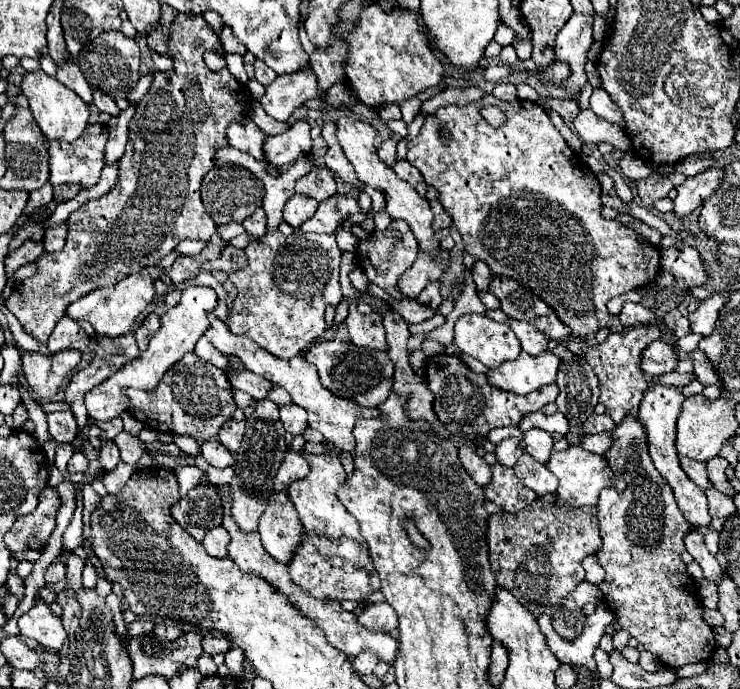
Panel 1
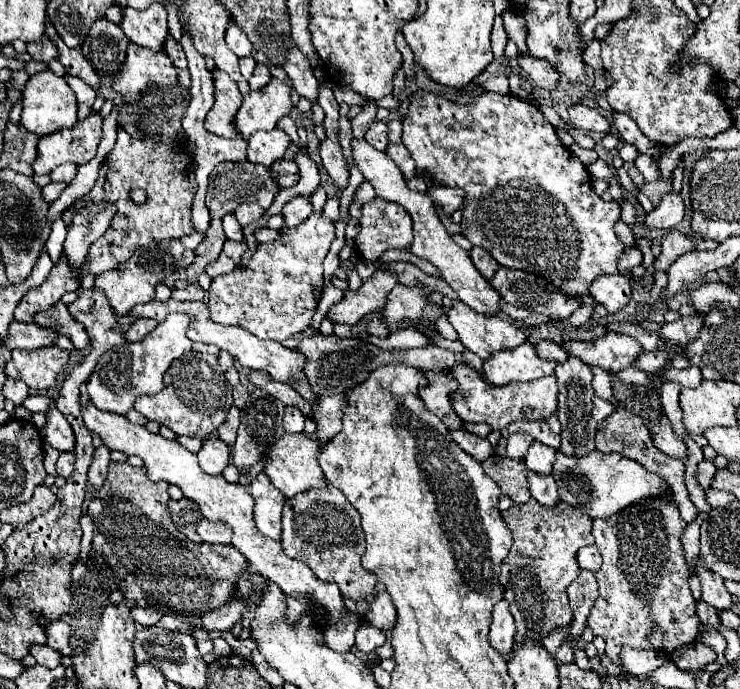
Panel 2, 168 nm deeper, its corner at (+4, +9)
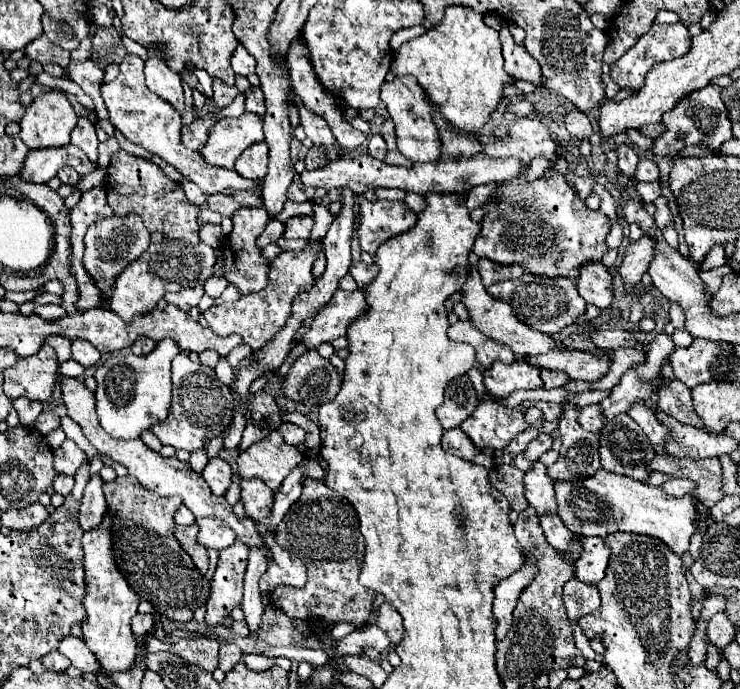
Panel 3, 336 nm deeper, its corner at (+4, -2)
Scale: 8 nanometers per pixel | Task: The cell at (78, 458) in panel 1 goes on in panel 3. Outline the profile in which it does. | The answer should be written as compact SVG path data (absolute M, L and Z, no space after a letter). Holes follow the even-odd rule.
M56 475L56 479L54 479L54 491L56 493L66 497L72 491L72 487L74 487L74 477L70 477L70 475Z

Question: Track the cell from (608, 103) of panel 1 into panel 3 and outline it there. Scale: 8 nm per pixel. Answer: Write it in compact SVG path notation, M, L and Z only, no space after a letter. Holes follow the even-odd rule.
M640 159L638 169L636 169L636 179L638 181L656 181L660 177L658 165L650 159Z

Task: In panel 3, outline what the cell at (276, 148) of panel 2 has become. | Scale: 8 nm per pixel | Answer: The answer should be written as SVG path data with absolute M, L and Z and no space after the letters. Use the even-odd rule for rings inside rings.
M254 143L250 145L234 167L242 177L262 181L268 171L268 145L266 143Z

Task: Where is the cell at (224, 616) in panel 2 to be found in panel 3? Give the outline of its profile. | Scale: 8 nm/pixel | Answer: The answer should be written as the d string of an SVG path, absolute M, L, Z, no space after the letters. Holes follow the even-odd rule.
M236 541L232 547L220 551L220 561L212 579L212 595L208 599L206 625L220 627L232 609L242 603L244 571L248 563L248 547Z

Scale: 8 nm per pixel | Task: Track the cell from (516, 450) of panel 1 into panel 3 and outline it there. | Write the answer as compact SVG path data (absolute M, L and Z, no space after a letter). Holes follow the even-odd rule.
M542 433L542 435L538 435L536 439L532 439L532 441L528 443L528 447L526 447L526 451L524 451L524 459L530 461L530 463L534 463L534 461L538 461L538 457L540 457L542 453L546 453L550 447L552 447L552 435Z

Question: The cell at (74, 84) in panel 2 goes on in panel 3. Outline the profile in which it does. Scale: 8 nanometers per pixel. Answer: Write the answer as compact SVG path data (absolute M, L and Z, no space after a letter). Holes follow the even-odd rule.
M78 117L78 125L72 131L72 145L80 147L94 163L98 159L98 139L96 139L96 125L88 117Z

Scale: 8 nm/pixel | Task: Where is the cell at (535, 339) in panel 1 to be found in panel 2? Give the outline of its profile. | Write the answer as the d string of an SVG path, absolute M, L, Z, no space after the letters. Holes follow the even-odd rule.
M538 340L538 342L536 342L536 354L538 354L540 358L552 360L552 362L556 362L556 364L568 360L568 354L566 354L560 346L556 346L552 340Z

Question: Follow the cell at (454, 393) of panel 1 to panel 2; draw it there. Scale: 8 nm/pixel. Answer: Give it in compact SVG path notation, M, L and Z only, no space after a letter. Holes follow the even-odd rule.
M466 364L456 366L452 374L456 374L456 380L460 382L458 392L454 394L452 406L456 414L462 418L462 422L484 422L492 426L492 430L504 430L508 428L510 422L516 422L516 420L544 420L546 422L558 408L556 376L546 376L546 378L538 378L530 382L512 382L506 386L492 386L484 382L480 374ZM522 408L532 408L532 412L524 414Z

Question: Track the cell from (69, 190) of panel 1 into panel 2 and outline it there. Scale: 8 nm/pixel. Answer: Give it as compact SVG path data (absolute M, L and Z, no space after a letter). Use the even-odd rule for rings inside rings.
M62 164L50 172L50 178L52 182L70 182L76 176L76 170L78 170L76 164Z

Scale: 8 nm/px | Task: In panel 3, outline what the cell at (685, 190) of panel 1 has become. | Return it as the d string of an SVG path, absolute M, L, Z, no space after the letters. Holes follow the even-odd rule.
M642 235L638 241L628 245L620 267L620 275L624 277L626 287L640 283L642 275L648 271L654 259L654 253L656 253L656 239L650 235Z

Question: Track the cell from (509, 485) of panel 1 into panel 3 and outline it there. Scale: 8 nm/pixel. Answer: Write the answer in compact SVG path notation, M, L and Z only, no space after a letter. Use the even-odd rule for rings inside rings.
M512 463L496 465L490 469L488 479L494 489L504 493L504 497L508 499L510 507L516 513L520 513L528 507L528 501L524 497L524 473L516 465L512 465Z

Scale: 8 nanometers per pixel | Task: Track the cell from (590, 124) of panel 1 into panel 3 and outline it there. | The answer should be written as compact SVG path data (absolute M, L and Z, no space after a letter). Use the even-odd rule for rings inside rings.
M574 109L574 111L570 111L570 113L566 115L564 125L566 125L568 133L570 133L574 139L578 139L578 141L582 141L582 139L590 139L592 133L594 133L588 115L582 113L582 111L578 111L578 109Z

